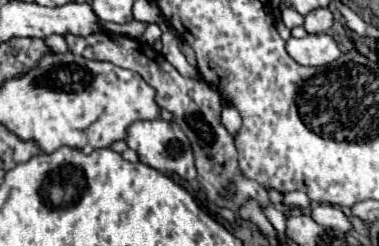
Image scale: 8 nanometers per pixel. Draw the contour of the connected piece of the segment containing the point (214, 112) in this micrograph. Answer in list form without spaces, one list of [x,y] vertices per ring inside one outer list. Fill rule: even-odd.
[[[94,32],[90,36],[74,36],[74,34],[66,34],[64,36],[70,52],[80,54],[88,60],[108,60],[116,66],[122,66],[126,70],[138,72],[144,82],[148,86],[152,86],[156,90],[156,104],[168,112],[172,112],[176,124],[182,128],[182,132],[186,134],[186,138],[192,144],[194,150],[194,162],[196,162],[196,182],[200,192],[206,196],[206,200],[214,206],[222,206],[222,208],[230,208],[238,214],[238,208],[244,206],[248,200],[256,200],[260,204],[260,208],[270,206],[270,198],[268,192],[260,186],[254,184],[252,180],[246,180],[238,174],[238,156],[236,156],[236,148],[234,148],[234,138],[232,134],[224,128],[222,124],[222,100],[218,96],[218,92],[210,90],[210,86],[202,80],[194,80],[194,78],[184,78],[178,74],[178,70],[158,52],[154,52],[152,46],[144,44],[142,40],[134,40],[122,34],[112,34],[112,32]],[[228,182],[234,184],[236,188],[236,196],[232,198],[232,202],[228,202],[226,198],[220,196],[220,188],[228,186]]]

